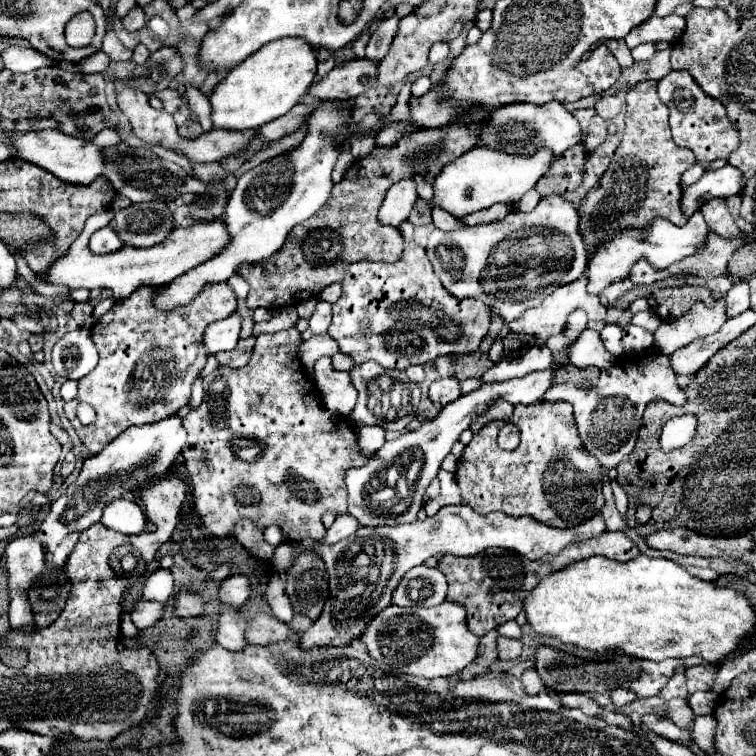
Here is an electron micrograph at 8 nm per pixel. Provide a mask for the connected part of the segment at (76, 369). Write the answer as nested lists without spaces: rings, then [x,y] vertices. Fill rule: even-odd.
[[[70,331],[52,347],[54,371],[64,379],[82,379],[98,365],[98,351],[88,331]]]

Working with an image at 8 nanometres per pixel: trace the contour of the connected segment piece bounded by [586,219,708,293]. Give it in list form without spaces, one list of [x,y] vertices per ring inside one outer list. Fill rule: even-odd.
[[[656,219],[650,225],[648,231],[624,231],[624,233],[620,233],[612,241],[602,243],[592,253],[592,259],[590,259],[588,271],[586,271],[586,277],[590,281],[588,283],[588,291],[600,293],[610,283],[626,279],[628,271],[630,271],[630,265],[634,261],[638,261],[640,257],[646,257],[654,267],[668,267],[674,261],[678,261],[678,259],[682,259],[686,255],[692,255],[704,243],[706,231],[708,231],[708,227],[706,227],[704,219],[702,219],[700,225],[696,223],[696,225],[690,225],[690,227],[688,227],[688,223],[684,227],[676,227],[670,221],[666,221],[666,219]]]

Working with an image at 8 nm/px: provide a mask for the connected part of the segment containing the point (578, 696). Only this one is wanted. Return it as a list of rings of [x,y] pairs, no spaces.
[[[558,693],[558,699],[562,707],[568,709],[580,709],[586,715],[598,715],[600,707],[588,693]]]

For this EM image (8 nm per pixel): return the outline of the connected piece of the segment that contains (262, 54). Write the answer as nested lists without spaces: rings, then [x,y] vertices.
[[[278,39],[256,53],[252,53],[244,63],[234,67],[212,91],[212,125],[214,129],[226,131],[248,131],[258,129],[268,121],[288,113],[300,97],[310,89],[316,75],[316,53],[302,39]]]

